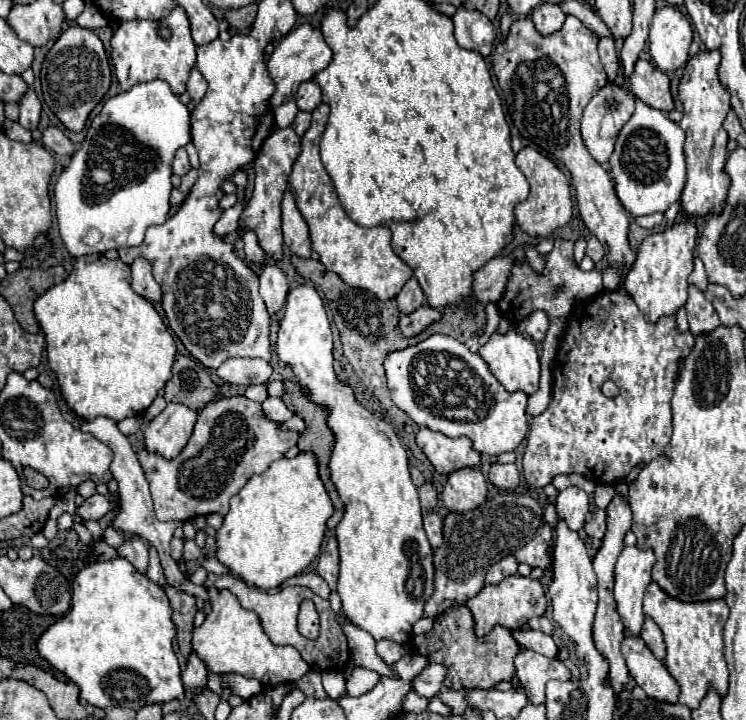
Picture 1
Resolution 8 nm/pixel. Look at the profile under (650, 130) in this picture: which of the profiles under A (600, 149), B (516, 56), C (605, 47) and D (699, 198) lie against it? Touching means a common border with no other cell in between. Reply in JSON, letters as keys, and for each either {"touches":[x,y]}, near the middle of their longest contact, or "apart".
{"A":{"touches":[620,130]},"B":{"touches":[616,193]},"C":"apart","D":{"touches":[684,158]}}

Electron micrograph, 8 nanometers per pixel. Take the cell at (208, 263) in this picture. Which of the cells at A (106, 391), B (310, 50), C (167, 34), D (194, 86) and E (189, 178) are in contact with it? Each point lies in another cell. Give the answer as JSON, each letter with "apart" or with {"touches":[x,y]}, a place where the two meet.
{"A":{"touches":[123,261]},"B":{"touches":[272,82]},"C":{"touches":[195,56]},"D":{"touches":[206,84]},"E":{"touches":[194,183]}}

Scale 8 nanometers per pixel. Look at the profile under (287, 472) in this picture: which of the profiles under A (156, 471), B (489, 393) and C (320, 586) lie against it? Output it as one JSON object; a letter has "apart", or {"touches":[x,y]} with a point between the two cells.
{"A":{"touches":[248,480]},"B":"apart","C":{"touches":[290,577]}}

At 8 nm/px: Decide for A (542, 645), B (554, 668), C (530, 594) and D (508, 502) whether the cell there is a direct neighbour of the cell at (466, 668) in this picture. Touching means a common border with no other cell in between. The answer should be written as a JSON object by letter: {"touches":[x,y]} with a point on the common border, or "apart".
{"A":{"touches":[515,639]},"B":{"touches":[514,663]},"C":{"touches":[474,624]},"D":{"touches":[448,608]}}

